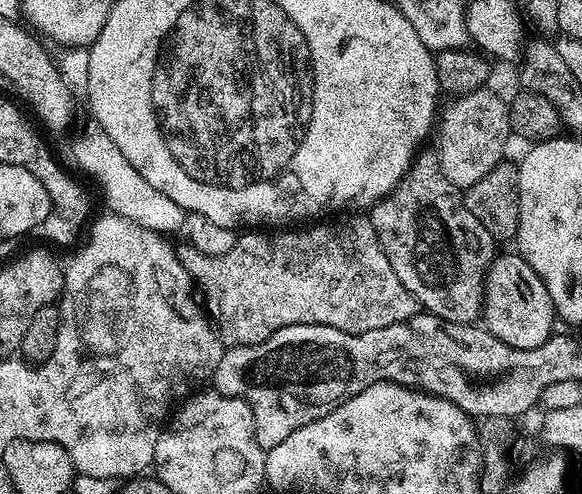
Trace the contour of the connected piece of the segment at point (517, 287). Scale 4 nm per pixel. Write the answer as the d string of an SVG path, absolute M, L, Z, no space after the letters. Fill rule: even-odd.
M520 254L495 255L484 281L484 327L500 342L520 350L538 348L555 331L556 313L544 282Z

